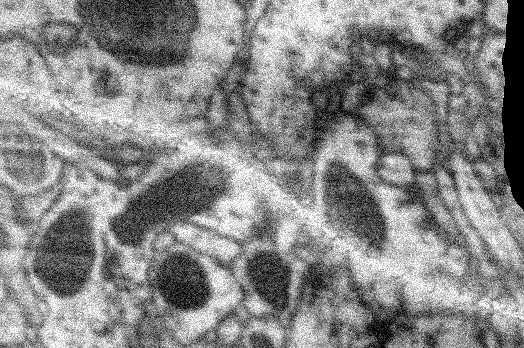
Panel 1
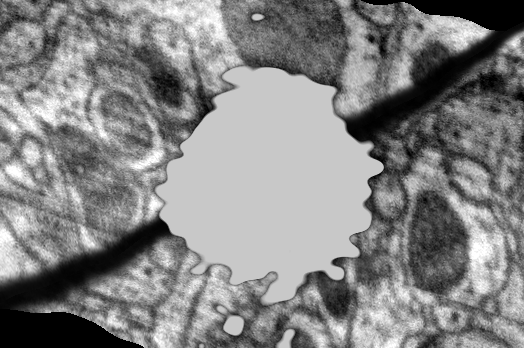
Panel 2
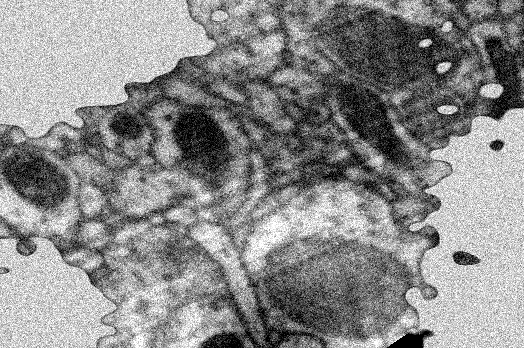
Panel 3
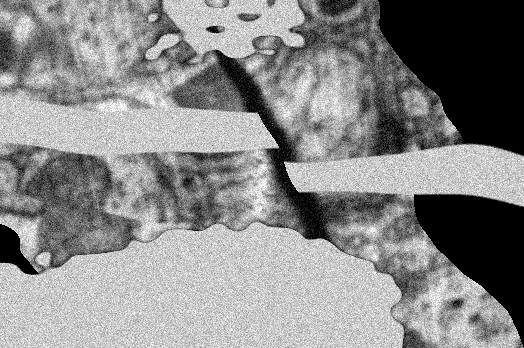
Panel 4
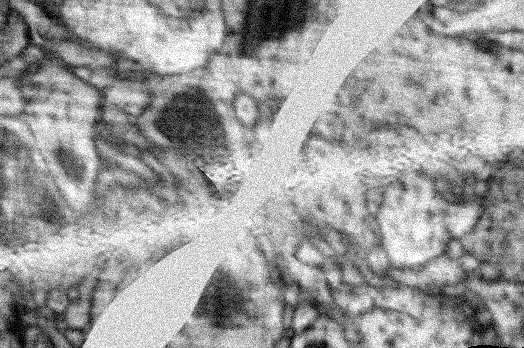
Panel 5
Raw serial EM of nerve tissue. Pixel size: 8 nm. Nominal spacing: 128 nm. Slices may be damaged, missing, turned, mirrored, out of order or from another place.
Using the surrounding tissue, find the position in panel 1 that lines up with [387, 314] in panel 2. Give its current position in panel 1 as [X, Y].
[340, 311]

